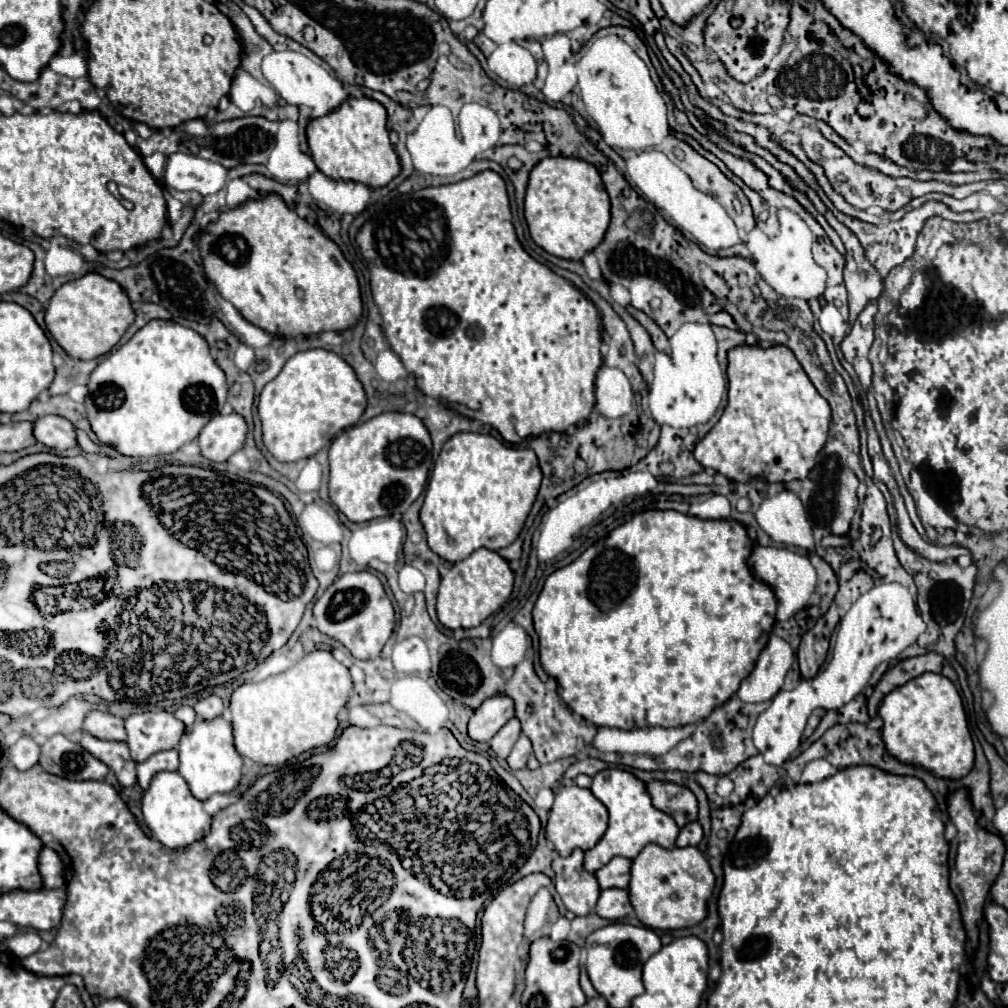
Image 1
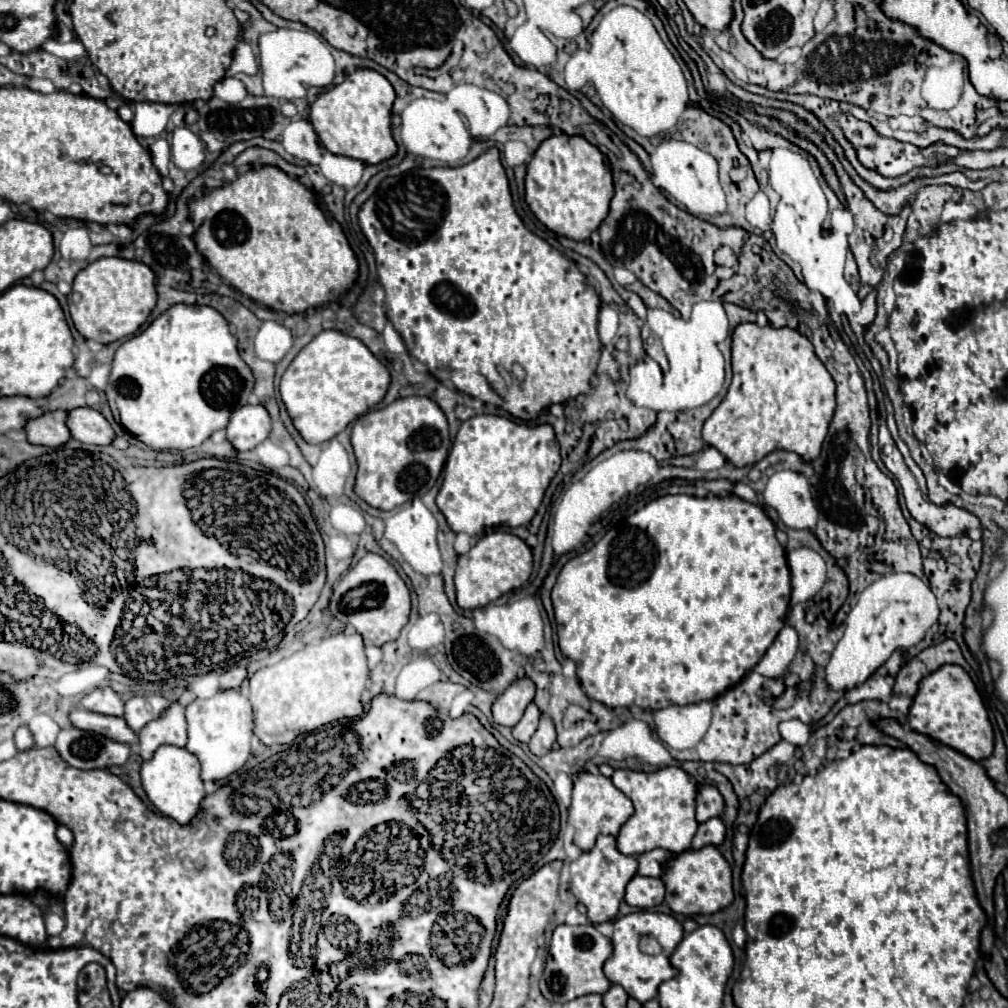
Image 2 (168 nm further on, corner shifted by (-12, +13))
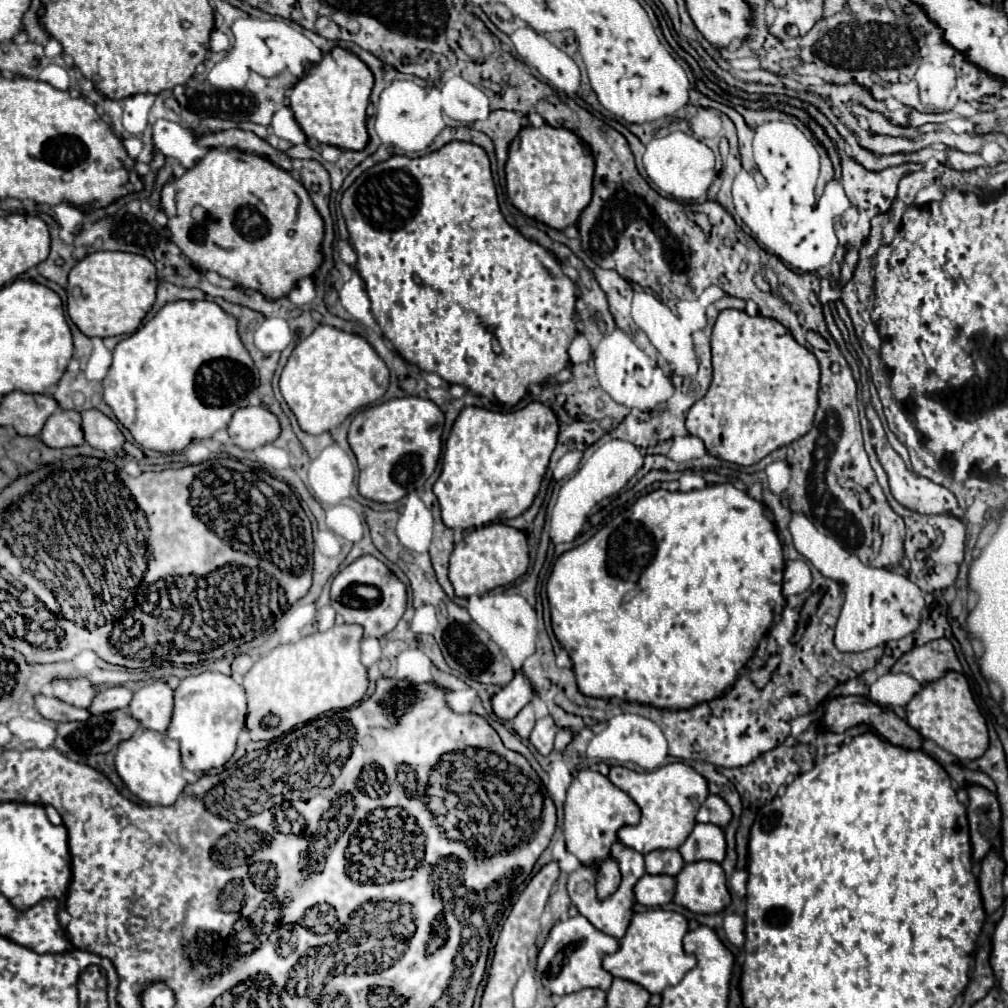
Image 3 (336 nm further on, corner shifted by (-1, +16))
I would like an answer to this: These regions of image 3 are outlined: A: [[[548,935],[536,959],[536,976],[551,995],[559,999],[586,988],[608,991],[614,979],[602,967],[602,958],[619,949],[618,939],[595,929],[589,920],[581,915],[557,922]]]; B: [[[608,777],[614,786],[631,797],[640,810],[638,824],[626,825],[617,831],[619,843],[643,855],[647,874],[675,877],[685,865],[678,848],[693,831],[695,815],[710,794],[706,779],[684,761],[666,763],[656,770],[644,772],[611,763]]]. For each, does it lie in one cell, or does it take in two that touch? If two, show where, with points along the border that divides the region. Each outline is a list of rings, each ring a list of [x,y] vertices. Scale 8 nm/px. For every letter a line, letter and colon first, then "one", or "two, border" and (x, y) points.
A: one
B: two, border (677, 849), (652, 849), (643, 855)

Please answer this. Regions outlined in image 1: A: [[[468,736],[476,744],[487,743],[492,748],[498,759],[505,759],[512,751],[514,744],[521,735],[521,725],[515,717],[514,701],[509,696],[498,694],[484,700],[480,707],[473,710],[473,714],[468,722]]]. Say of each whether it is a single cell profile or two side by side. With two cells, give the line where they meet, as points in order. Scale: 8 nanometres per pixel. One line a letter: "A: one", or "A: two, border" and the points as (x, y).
A: two, border (514, 717), (489, 740), (488, 744)

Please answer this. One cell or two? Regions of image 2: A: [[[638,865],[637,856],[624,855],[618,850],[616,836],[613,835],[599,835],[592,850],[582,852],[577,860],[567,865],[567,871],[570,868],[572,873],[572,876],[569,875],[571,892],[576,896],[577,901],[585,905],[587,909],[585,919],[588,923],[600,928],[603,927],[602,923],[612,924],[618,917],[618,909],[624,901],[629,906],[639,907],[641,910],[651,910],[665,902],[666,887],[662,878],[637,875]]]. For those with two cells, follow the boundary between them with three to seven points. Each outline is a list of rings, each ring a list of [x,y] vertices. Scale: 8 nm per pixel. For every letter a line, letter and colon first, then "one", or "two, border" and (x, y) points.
A: two, border (636, 875), (625, 887), (625, 900)

